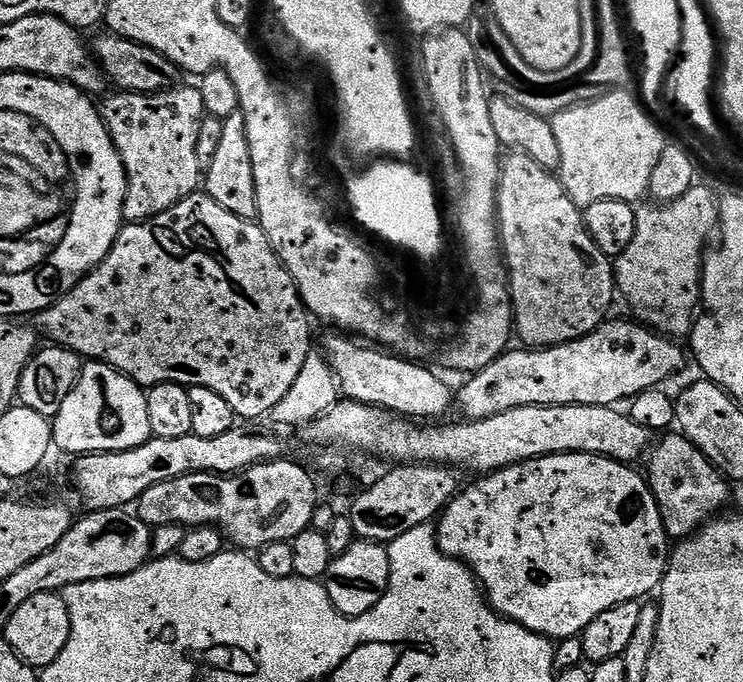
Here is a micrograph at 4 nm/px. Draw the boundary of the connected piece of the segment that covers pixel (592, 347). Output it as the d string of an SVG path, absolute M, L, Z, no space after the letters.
M612 320L600 325L590 334L565 344L556 344L552 348L505 351L490 366L481 372L469 375L464 389L458 392L458 408L465 412L468 420L485 420L494 414L502 414L518 406L566 406L567 404L585 404L586 406L616 406L624 400L642 394L651 388L660 388L663 380L668 380L684 364L684 352L679 343L669 337L653 332L651 328L632 320Z

